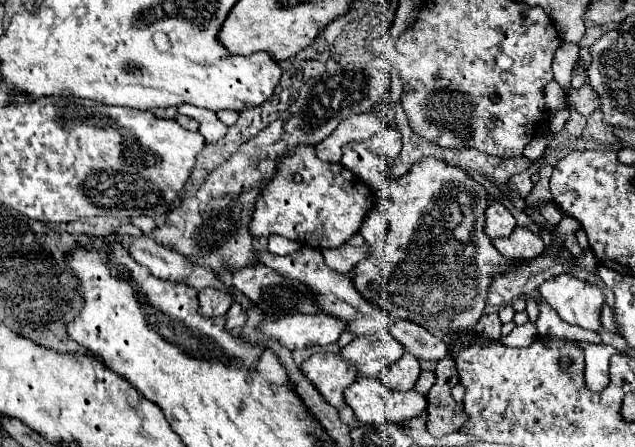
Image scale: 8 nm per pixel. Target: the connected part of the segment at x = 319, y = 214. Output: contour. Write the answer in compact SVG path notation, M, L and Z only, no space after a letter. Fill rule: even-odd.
M300 145L298 149L276 159L276 173L270 181L264 183L260 195L254 201L252 219L248 223L248 233L252 239L266 239L270 235L282 235L296 243L308 245L312 249L334 249L344 245L354 233L358 233L366 211L372 207L372 193L340 163L326 163L316 157L316 147ZM294 173L302 175L302 181L294 181Z

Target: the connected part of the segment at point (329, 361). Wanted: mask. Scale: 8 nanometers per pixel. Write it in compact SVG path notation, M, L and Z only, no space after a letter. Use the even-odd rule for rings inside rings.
M316 353L306 359L300 369L332 407L344 405L344 389L356 379L354 369L350 369L336 353Z

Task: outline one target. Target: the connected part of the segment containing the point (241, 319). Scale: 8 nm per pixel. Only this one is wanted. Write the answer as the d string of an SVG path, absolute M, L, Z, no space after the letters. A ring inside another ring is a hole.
M232 305L226 313L226 329L232 331L234 327L242 327L246 323L246 313L242 313L242 305Z

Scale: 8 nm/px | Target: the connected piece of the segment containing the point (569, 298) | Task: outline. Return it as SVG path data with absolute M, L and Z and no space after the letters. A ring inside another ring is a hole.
M566 273L542 283L538 291L542 299L556 309L562 321L590 331L600 329L598 311L604 303L604 295L596 285L584 283Z

